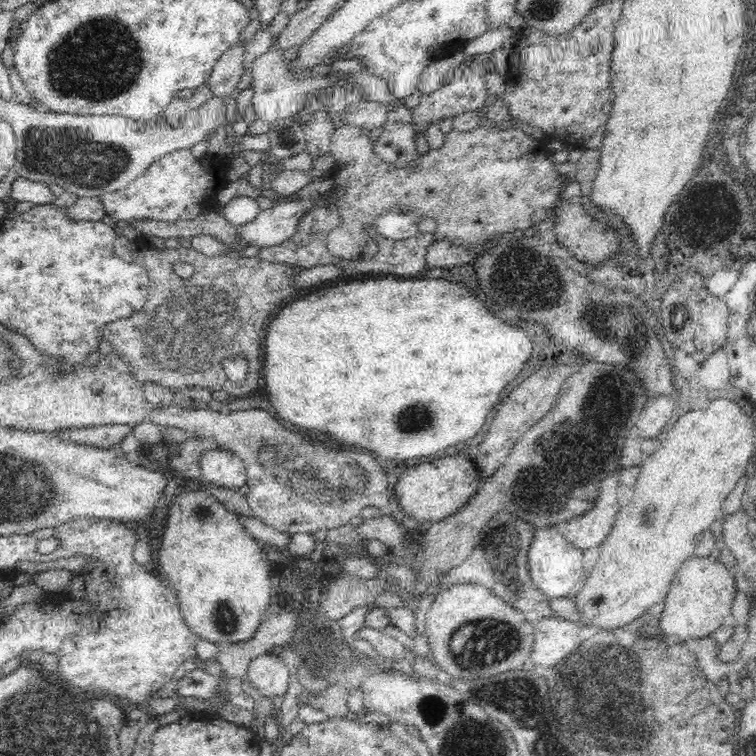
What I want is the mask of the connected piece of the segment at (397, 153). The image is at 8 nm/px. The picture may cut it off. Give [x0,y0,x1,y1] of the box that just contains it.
[374,102,419,171]

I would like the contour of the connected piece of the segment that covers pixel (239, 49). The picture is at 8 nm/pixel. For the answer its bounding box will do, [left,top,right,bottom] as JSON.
[205,43,246,98]

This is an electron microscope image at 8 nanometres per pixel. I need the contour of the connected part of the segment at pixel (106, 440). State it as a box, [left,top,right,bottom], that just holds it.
[57,424,133,448]

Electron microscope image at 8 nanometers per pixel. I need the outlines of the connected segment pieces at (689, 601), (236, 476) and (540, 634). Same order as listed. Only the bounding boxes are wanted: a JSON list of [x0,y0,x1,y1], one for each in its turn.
[[656,553,736,646],[200,450,247,492],[528,616,582,672]]

